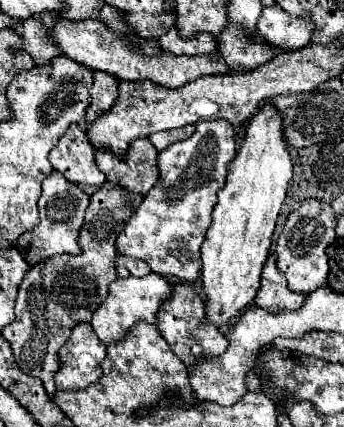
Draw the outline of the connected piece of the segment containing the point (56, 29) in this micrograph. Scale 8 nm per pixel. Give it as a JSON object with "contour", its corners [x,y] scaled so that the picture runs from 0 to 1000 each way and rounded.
{"contour":[[[253,44],[253,49],[160,49],[148,63],[148,96],[160,110],[195,129],[201,138],[224,148],[247,148],[265,162],[282,166],[311,166],[334,176],[340,185],[369,185],[369,190],[416,190],[433,185],[445,194],[480,199],[480,204],[526,204],[544,190],[561,190],[567,180],[590,176],[619,176],[619,171],[666,171],[654,143],[637,133],[637,124],[619,129],[590,129],[590,133],[544,133],[544,129],[497,129],[474,119],[456,133],[422,133],[410,129],[387,101],[358,101],[334,77],[323,77],[288,44]]]}

